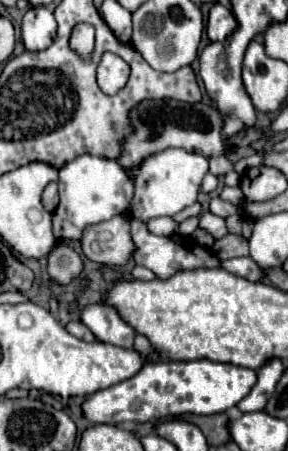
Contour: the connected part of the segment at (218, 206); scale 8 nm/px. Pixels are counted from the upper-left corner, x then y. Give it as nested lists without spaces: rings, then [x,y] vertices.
[[[213,198],[209,210],[211,210],[211,214],[215,214],[215,216],[227,218],[227,216],[231,216],[231,214],[237,212],[237,206],[233,206],[233,204],[229,204],[229,202],[223,202],[221,198]]]

